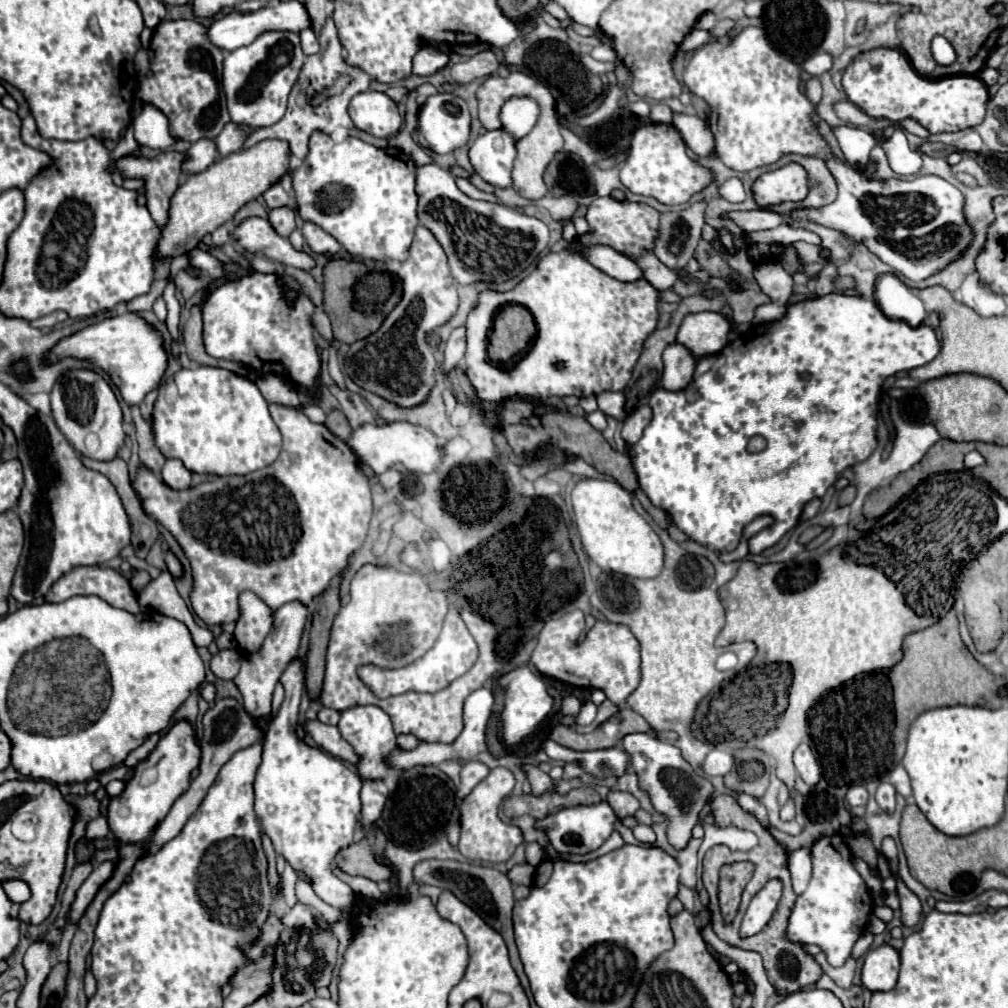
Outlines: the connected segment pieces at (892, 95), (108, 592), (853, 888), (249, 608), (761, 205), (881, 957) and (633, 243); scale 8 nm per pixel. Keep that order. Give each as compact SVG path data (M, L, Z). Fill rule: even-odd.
M891 48L861 52L843 72L843 90L847 98L863 112L885 116L891 122L911 118L925 126L931 134L959 132L981 124L989 102L987 86L975 76L925 78L911 66L903 52Z
M75 566L51 586L51 590L45 594L45 602L57 604L73 596L99 596L115 608L127 610L131 614L141 612L137 594L129 580L113 568Z
M839 834L819 838L811 848L813 874L807 890L797 898L787 926L787 938L799 944L817 944L831 966L841 966L851 956L859 934L867 928L873 912L873 896L851 866L851 852ZM841 856L841 858L839 858Z
M253 592L241 594L241 618L235 626L235 640L245 652L253 652L253 648L261 646L261 640L269 634L269 628L273 624L273 616L269 612L269 606L253 596Z
M789 162L787 166L761 174L753 182L751 192L759 210L771 210L781 202L801 202L809 192L808 175L803 166Z
M883 944L865 954L861 974L865 988L869 988L871 992L893 990L897 984L897 976L899 976L899 952L893 946Z
M595 198L589 206L587 222L593 228L593 234L579 236L583 244L605 244L623 254L641 254L643 250L653 250L653 236L657 236L657 210L647 204Z

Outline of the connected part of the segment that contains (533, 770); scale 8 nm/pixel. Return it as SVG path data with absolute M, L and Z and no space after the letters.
M525 766L527 770L527 776L529 776L529 782L531 782L531 792L533 796L541 796L543 792L553 792L555 790L555 782L545 774L541 772L537 766Z

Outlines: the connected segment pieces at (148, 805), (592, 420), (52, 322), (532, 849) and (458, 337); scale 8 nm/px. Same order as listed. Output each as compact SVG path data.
M177 722L157 744L157 748L135 766L133 778L127 782L123 794L111 798L107 824L117 842L137 844L147 840L159 822L167 816L173 802L189 788L191 770L199 766L201 750L193 738L193 730L187 722Z
M595 410L595 412L591 412L591 414L587 414L585 416L587 418L587 422L595 428L595 430L605 430L605 426L607 426L607 418L605 418L605 414L601 412L601 410Z
M57 310L57 312L51 312L51 314L47 314L47 316L43 316L43 318L37 318L37 320L33 320L31 322L31 326L33 328L53 328L53 326L57 326L57 324L61 324L63 320L67 320L67 312L63 312L63 310Z
M538 843L528 844L525 851L526 861L537 867L544 860L551 858L545 849L541 847Z
M459 326L451 332L447 348L445 348L445 362L443 362L443 372L447 374L449 370L463 366L465 364L465 326Z

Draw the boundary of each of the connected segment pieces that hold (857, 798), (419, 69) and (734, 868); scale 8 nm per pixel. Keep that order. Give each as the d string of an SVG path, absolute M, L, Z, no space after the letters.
M849 786L845 798L847 798L847 802L849 802L851 806L865 806L869 794L867 794L867 790L865 790L863 786Z
M433 46L421 48L413 58L413 74L417 76L431 76L439 70L443 70L449 62L449 56Z
M737 862L737 864L727 864L721 868L721 882L719 882L719 904L721 904L721 914L727 922L733 920L739 908L741 892L745 884L753 876L753 864L749 862Z

